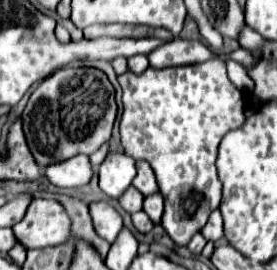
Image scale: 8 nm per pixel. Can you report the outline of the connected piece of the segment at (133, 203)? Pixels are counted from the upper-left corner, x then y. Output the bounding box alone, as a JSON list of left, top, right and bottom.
[119,187,143,213]

